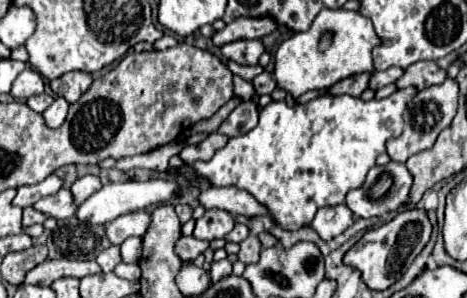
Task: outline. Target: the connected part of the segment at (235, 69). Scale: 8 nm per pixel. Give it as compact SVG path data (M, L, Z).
M227 62L227 68L229 68L233 74L237 74L237 76L241 76L241 78L245 78L245 80L253 80L257 74L263 72L261 66L241 66L241 64L237 64L237 62Z

